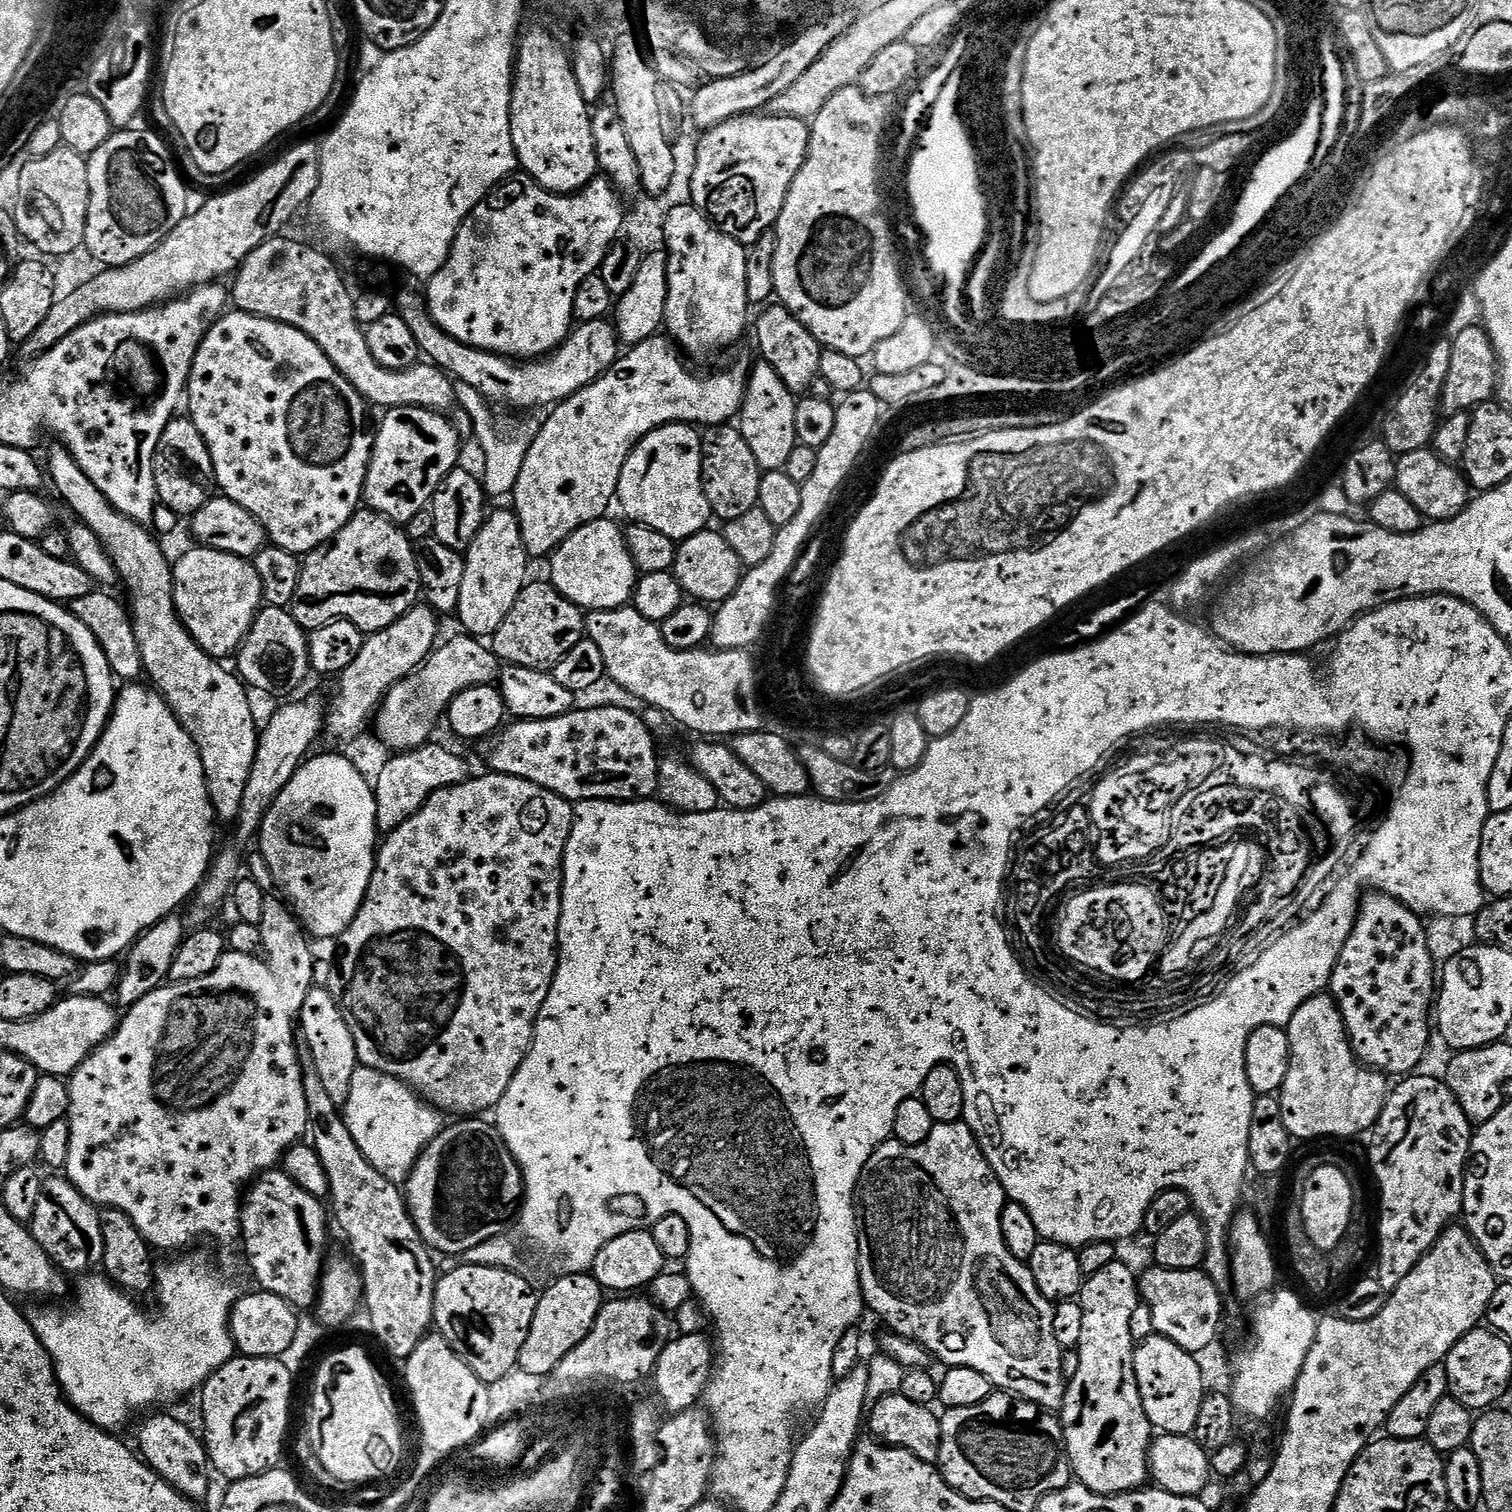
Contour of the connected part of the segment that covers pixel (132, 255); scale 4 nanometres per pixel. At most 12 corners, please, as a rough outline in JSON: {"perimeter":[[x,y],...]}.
{"perimeter":[[113,131],[87,157],[83,247],[142,258],[190,211],[160,133]]}

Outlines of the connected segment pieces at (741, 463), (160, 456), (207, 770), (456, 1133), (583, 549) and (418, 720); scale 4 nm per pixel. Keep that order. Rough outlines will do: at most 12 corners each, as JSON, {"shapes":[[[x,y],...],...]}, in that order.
{"shapes":[[[739,427],[703,433],[704,493],[720,522],[757,507],[762,470]],[[173,418],[154,454],[159,503],[182,518],[217,491],[191,418]],[[68,449],[46,476],[116,567],[151,687],[235,825],[258,720],[235,671],[184,629],[173,561]],[[460,1118],[402,1191],[448,1256],[505,1235],[524,1175],[500,1132]],[[612,518],[570,534],[550,583],[588,612],[623,608],[638,573]],[[459,634],[381,700],[375,735],[421,748],[462,690],[497,683],[501,661]]]}

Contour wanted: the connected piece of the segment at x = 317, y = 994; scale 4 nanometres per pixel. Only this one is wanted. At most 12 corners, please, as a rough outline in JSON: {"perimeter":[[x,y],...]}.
{"perimeter":[[313,986],[298,1028],[327,1093],[343,1106],[358,1067],[335,995]]}

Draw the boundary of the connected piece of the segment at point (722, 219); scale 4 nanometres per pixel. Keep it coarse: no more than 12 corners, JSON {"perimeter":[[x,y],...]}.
{"perimeter":[[769,114],[707,129],[691,203],[751,246],[782,214],[809,125]]}

